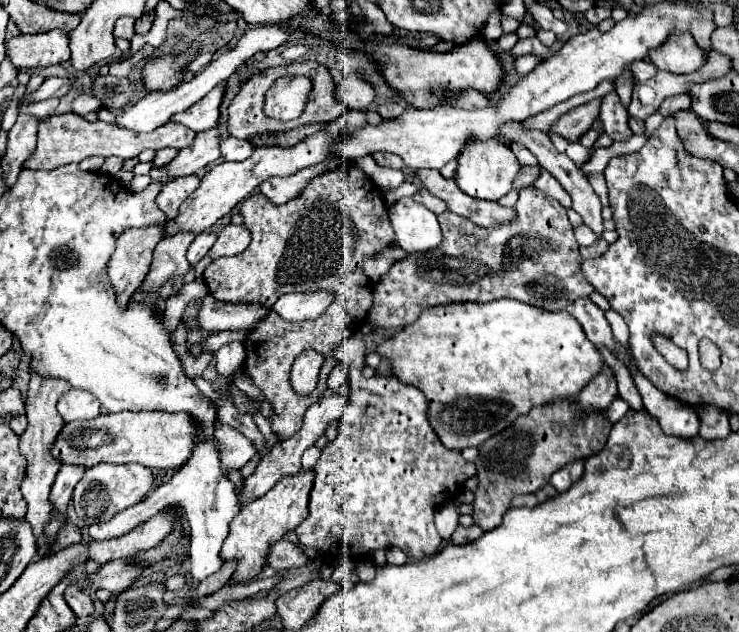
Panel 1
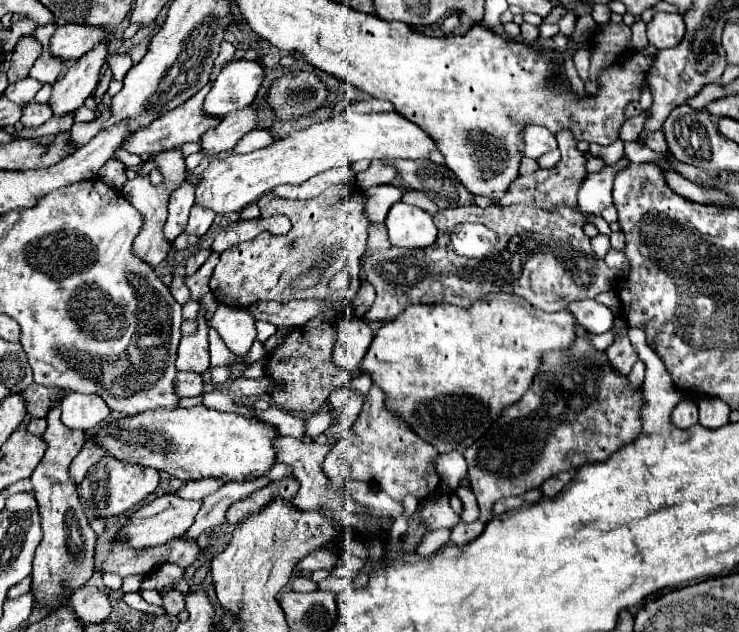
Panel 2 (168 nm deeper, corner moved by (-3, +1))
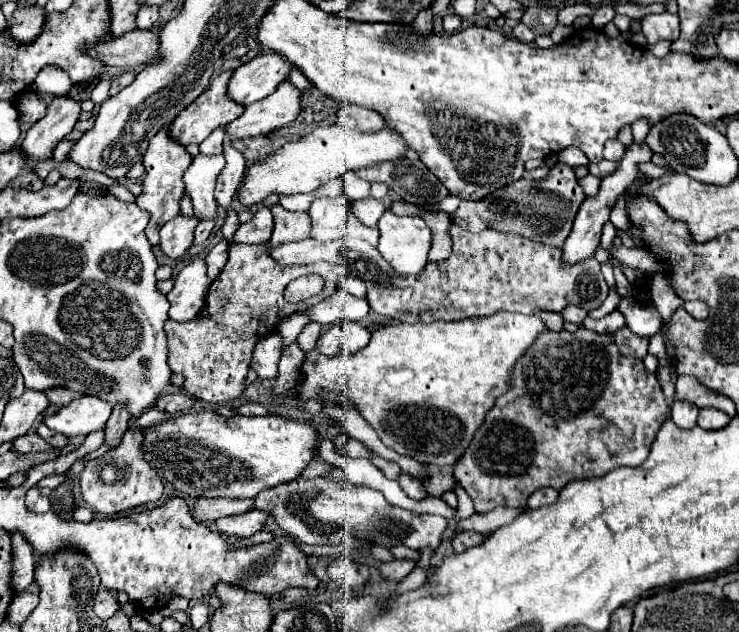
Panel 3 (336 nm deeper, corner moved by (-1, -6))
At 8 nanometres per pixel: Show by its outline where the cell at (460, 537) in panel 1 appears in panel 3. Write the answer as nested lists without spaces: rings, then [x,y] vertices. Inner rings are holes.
[[[463,532],[463,534],[457,534],[453,538],[453,550],[459,554],[459,552],[465,552],[473,546],[483,544],[483,540],[485,540],[485,536],[479,534],[479,532]]]

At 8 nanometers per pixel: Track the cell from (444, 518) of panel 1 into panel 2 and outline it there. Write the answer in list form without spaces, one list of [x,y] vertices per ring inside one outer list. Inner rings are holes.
[[[435,529],[435,531],[429,531],[423,537],[421,547],[417,547],[417,553],[423,555],[423,557],[433,555],[435,551],[439,551],[449,541],[449,535],[451,535],[451,529]]]

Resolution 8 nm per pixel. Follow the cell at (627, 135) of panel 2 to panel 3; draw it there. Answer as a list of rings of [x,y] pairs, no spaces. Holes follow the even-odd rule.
[[[617,138],[605,142],[605,150],[603,150],[603,158],[605,160],[621,160],[623,154],[625,154],[625,148]]]

